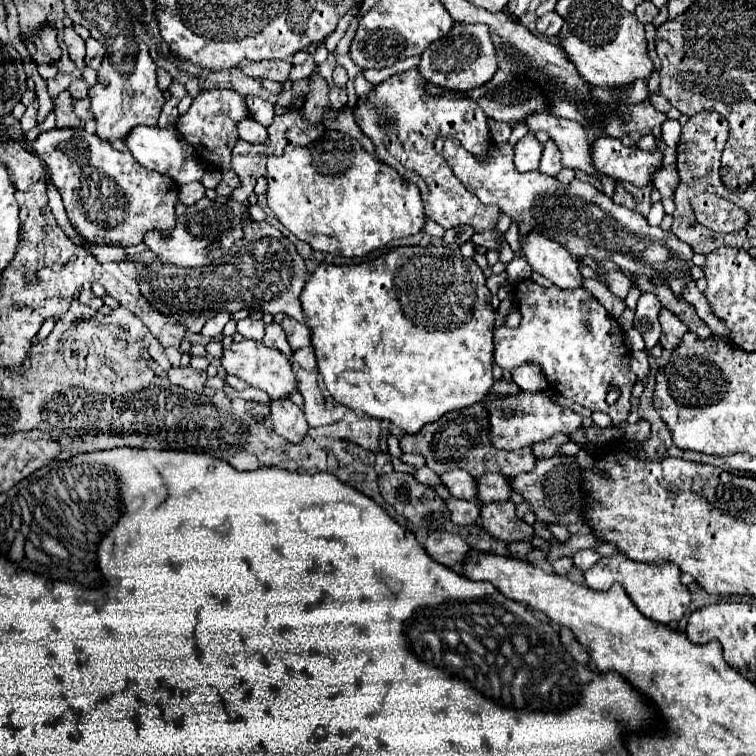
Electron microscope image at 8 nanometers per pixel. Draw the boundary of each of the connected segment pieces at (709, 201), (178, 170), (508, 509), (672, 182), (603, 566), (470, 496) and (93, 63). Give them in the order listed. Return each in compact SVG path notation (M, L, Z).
M712 193L696 195L690 201L690 205L692 205L692 211L694 211L698 223L712 231L734 233L734 231L742 231L748 223L746 211L742 211L740 207L736 207L730 201L724 201Z
M136 127L132 133L130 133L130 139L126 139L126 147L128 151L134 155L134 159L152 169L152 171L158 171L166 177L170 177L176 185L186 185L186 183L192 183L192 181L200 181L204 171L206 171L206 165L202 165L198 161L198 155L194 151L194 147L190 147L182 135L178 133L178 129L170 127L170 129L158 129L158 127Z
M512 501L486 503L480 507L480 525L492 537L512 543L512 541L530 541L534 529L516 517L516 505Z
M664 165L662 169L658 169L654 173L654 187L660 191L662 197L674 195L678 183L680 183L680 177L678 177L678 171L674 165Z
M612 555L612 557L602 557L594 567L584 571L586 585L598 591L606 591L612 583L620 583L628 597L634 601L638 611L646 615L652 621L658 623L670 623L670 621L680 621L690 605L690 591L686 585L680 581L680 571L674 563L662 563L662 565L652 565L652 563L638 563L632 559L626 559L624 555Z
M454 469L440 475L440 483L450 491L452 497L474 501L474 479L470 477L470 473L462 469Z
M96 39L86 41L86 65L98 69L102 63L102 45Z

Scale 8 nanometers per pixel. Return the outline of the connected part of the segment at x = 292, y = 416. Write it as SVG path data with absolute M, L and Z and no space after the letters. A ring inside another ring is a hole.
M278 399L270 401L270 411L272 411L272 429L280 437L284 437L290 443L300 443L304 439L308 423L298 405L294 405L290 399Z

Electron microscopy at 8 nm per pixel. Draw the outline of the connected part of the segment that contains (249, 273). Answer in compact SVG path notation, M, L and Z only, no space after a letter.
M228 199L226 205L242 219L242 241L234 243L234 247L230 247L230 251L216 263L200 269L186 269L154 259L144 265L138 275L142 297L148 299L156 311L184 325L192 333L200 333L202 325L216 313L228 311L228 299L236 309L262 311L270 315L282 313L304 323L306 319L298 303L298 295L306 283L306 267L294 243L266 221L256 223L248 219L246 205L234 199Z

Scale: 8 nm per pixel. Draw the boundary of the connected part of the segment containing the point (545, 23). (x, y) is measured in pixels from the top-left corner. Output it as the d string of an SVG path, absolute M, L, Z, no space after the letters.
M554 11L546 13L544 17L540 17L536 21L536 31L542 33L542 35L556 35L562 27L562 17L560 15L554 15Z

